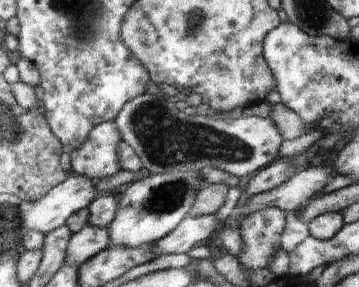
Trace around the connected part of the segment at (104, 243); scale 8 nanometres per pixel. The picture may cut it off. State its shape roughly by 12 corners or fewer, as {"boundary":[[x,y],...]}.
{"boundary":[[87,223],[72,233],[69,266],[85,264],[110,245],[109,229]]}

